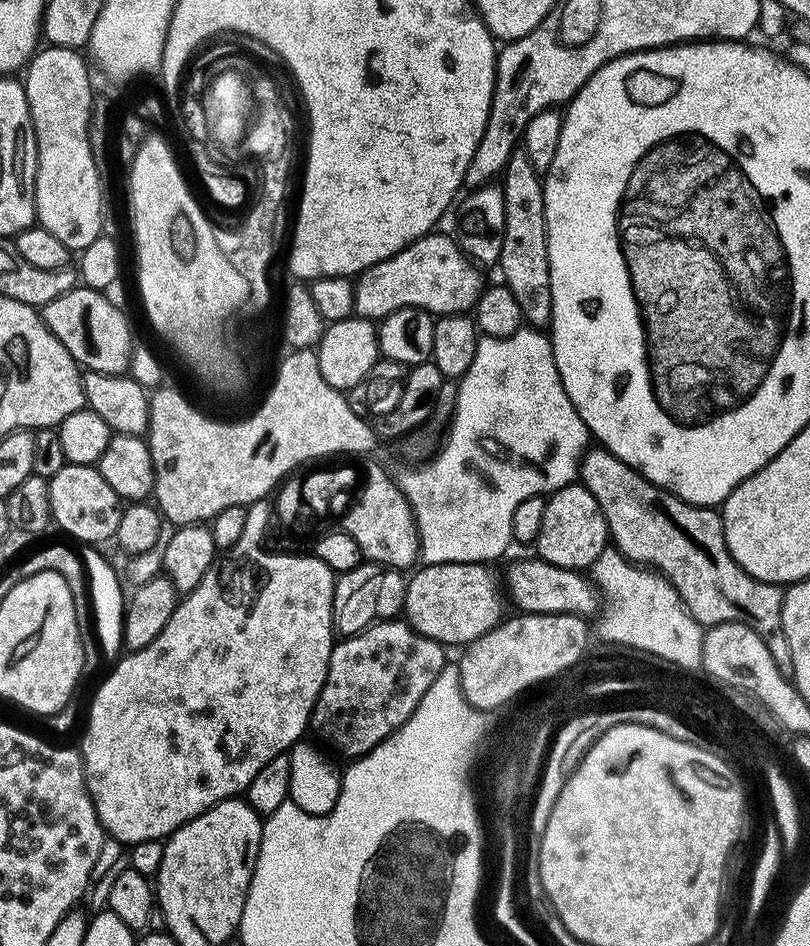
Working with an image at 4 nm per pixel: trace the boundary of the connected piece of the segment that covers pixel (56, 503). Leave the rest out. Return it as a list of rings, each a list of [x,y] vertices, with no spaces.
[[[65,463],[58,474],[48,481],[50,510],[55,527],[60,527],[68,536],[81,540],[84,546],[100,546],[103,540],[111,541],[118,530],[122,501],[113,488],[102,478],[99,467],[91,464]]]

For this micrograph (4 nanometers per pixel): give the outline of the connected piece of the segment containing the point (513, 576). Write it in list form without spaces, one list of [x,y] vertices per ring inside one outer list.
[[[539,558],[531,559],[514,561],[509,566],[508,573],[503,573],[502,576],[503,583],[506,585],[507,599],[511,603],[513,600],[520,607],[517,609],[521,613],[560,614],[566,612],[575,616],[592,618],[601,611],[601,593],[583,571],[554,566]]]

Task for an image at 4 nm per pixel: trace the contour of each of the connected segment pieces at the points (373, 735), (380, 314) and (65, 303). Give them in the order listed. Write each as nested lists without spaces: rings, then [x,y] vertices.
[[[384,618],[370,627],[364,628],[358,634],[337,639],[332,645],[330,666],[326,670],[326,682],[322,686],[322,694],[318,694],[318,702],[312,711],[311,731],[313,733],[316,731],[325,740],[323,743],[333,753],[341,752],[342,755],[348,756],[347,758],[365,756],[367,752],[374,750],[374,746],[378,746],[390,734],[394,734],[394,730],[401,728],[412,717],[414,710],[418,706],[418,702],[422,702],[422,694],[426,694],[426,690],[430,690],[430,686],[434,686],[434,678],[438,678],[440,671],[446,667],[444,652],[446,652],[445,645],[438,643],[434,638],[426,638],[422,634],[413,632],[412,627],[400,618]]]
[[[429,234],[413,244],[408,244],[398,254],[370,266],[366,271],[357,275],[354,285],[354,311],[364,319],[381,320],[402,308],[421,308],[438,316],[438,306],[452,306],[454,304],[454,280],[468,280],[466,272],[472,272],[477,265],[471,263],[467,256],[460,251],[460,245],[451,235],[436,236]]]
[[[77,285],[61,298],[44,304],[40,313],[51,333],[75,358],[77,364],[89,371],[123,375],[127,371],[132,340],[125,314],[101,289]]]

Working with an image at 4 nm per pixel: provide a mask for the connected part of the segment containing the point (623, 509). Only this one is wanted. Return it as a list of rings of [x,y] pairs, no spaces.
[[[592,446],[585,451],[580,460],[578,480],[586,490],[590,490],[590,494],[594,494],[608,523],[608,535],[616,551],[621,552],[632,563],[659,572],[668,579],[674,590],[678,590],[688,612],[701,626],[726,622],[750,625],[756,633],[764,637],[774,662],[778,662],[778,670],[782,670],[784,676],[791,677],[790,642],[786,642],[786,634],[782,626],[785,589],[779,584],[767,584],[765,580],[754,578],[749,572],[742,570],[742,566],[738,566],[738,562],[726,546],[724,518],[716,508],[687,504],[673,492],[667,492],[664,488],[651,484],[645,476],[634,471],[626,462],[619,460],[603,446]]]

